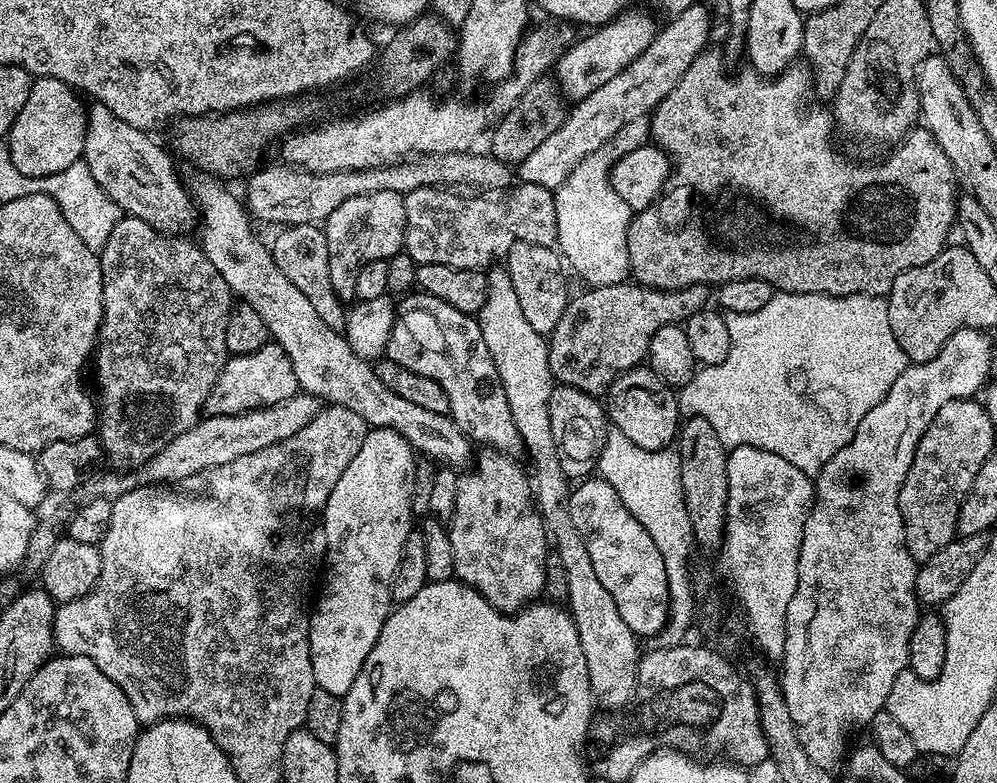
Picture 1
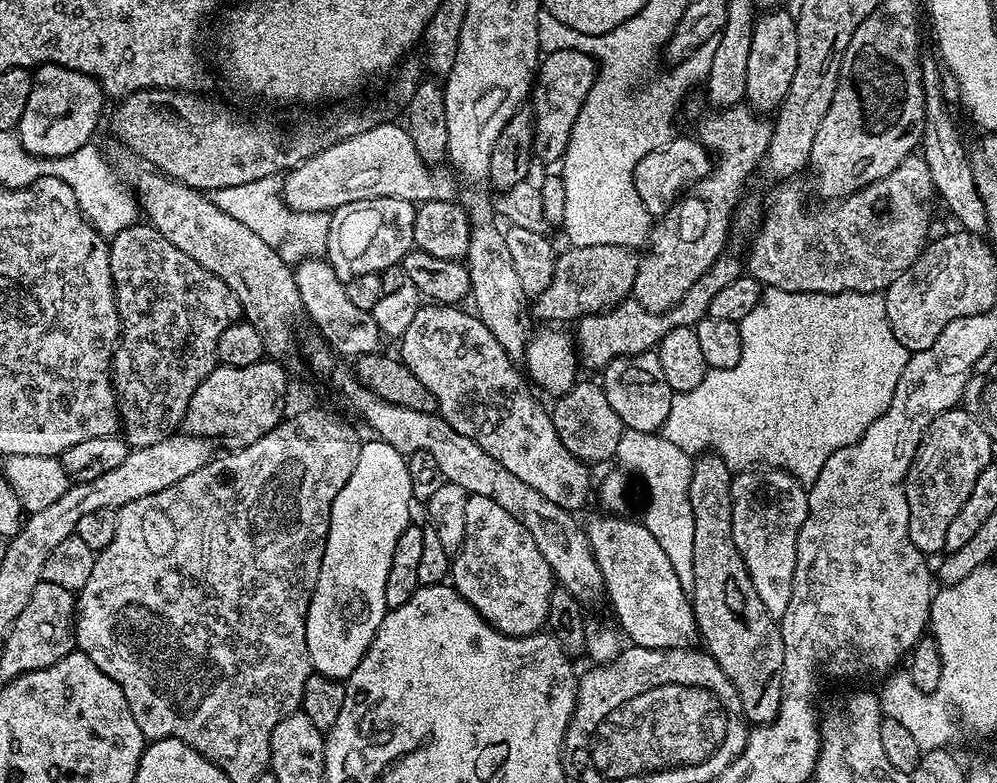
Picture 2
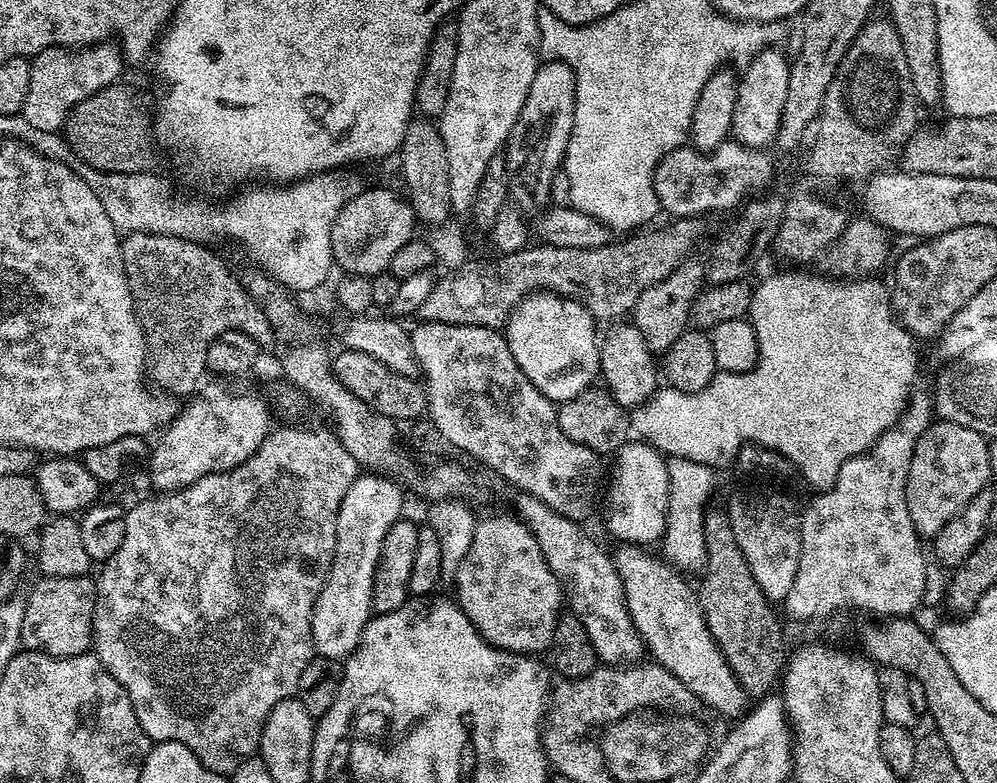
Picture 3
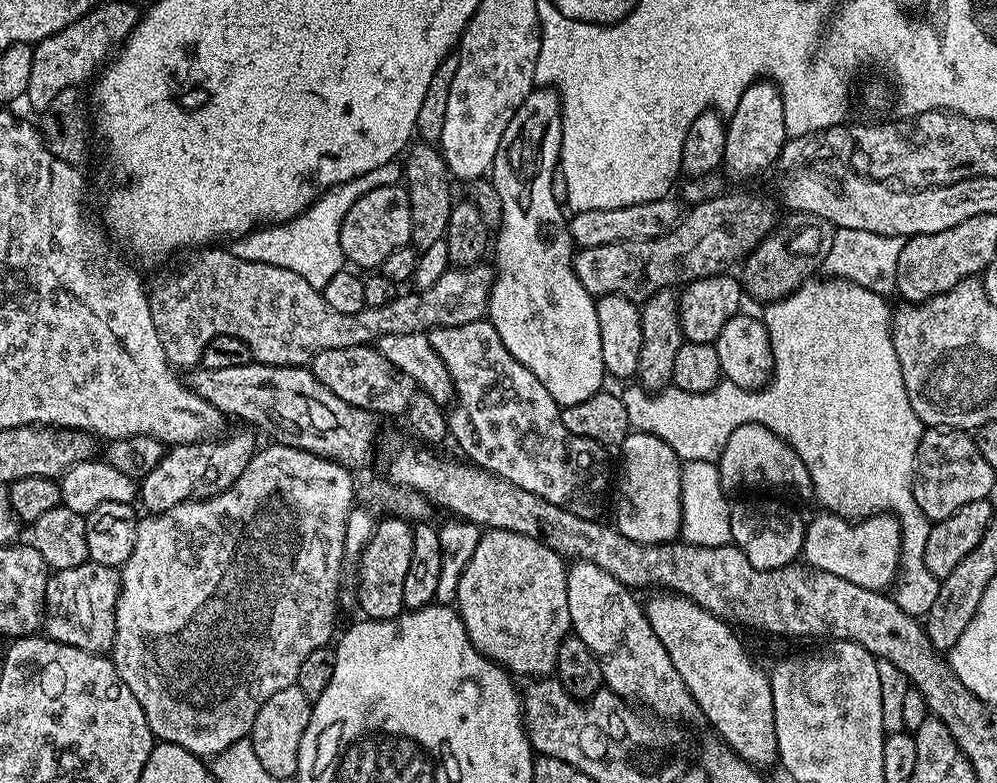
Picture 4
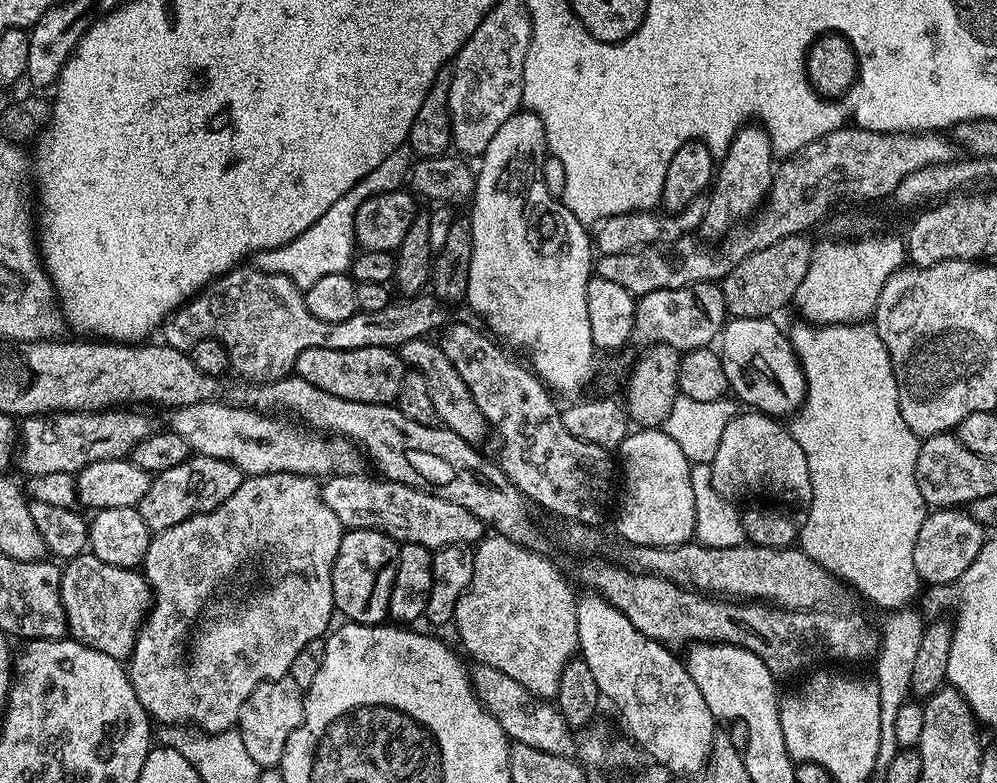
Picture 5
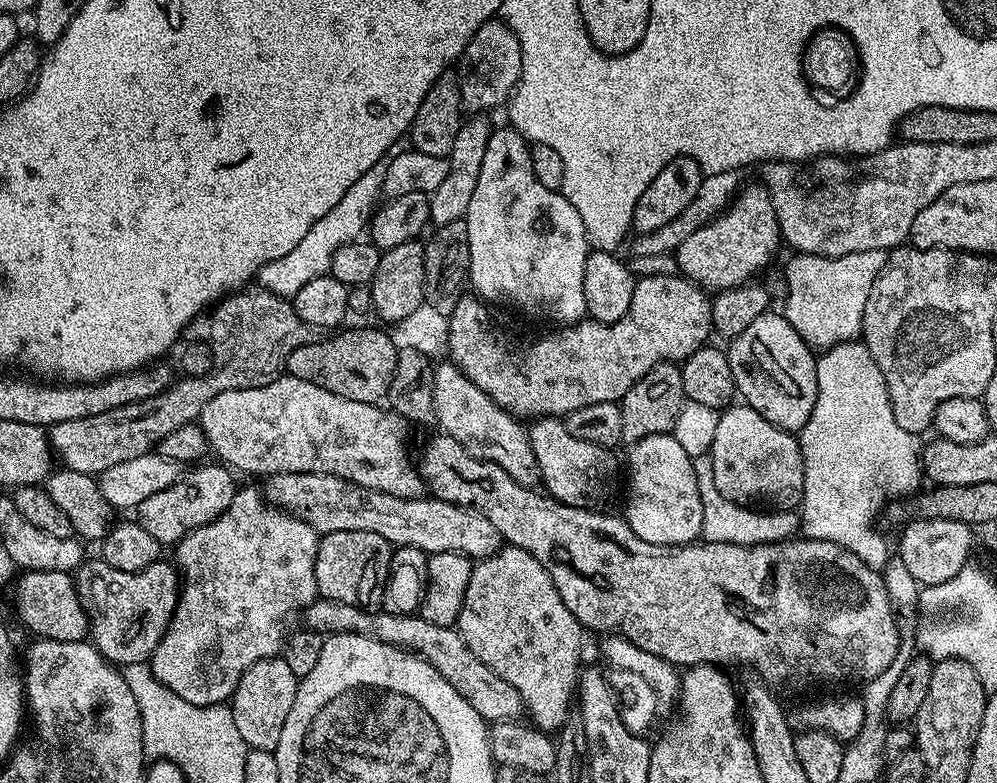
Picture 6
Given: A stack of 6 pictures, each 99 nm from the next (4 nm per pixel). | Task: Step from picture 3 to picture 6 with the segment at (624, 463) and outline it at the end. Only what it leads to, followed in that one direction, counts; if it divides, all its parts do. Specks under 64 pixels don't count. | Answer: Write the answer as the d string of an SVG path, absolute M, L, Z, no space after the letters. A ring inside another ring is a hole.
M651 435L628 450L626 488L628 494L622 514L634 534L655 545L695 543L702 528L702 502L693 457L686 454L675 435Z

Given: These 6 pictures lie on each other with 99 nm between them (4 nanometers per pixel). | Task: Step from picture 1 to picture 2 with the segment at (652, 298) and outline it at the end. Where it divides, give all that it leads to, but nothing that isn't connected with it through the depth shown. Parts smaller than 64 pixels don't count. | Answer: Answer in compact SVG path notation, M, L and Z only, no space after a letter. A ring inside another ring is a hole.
M725 254L682 294L682 298L668 312L647 312L635 298L629 298L616 304L605 312L592 312L589 316L579 317L575 325L574 343L578 349L579 359L588 368L603 370L614 358L619 356L633 356L639 352L653 351L659 345L666 334L675 328L695 328L698 321L703 320L710 310L710 302L714 302L715 296L730 286L742 275L742 260L731 254Z

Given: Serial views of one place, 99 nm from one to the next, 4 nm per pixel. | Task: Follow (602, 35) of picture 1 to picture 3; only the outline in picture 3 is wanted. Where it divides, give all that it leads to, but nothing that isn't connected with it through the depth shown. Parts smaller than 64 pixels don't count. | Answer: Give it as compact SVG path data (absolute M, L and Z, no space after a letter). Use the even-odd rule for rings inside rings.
M544 60L536 69L534 82L530 82L530 94L526 94L522 114L518 114L518 122L514 122L514 130L502 152L502 162L508 171L508 195L511 203L525 213L539 213L549 203L551 179L562 168L564 151L570 142L570 130L574 130L575 101L576 79L570 66L566 66L561 60Z

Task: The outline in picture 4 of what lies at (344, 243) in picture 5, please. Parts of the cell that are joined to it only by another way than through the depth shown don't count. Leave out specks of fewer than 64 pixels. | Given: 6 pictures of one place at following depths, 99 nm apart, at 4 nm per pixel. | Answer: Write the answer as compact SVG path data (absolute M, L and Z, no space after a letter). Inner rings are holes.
M393 162L386 166L378 166L378 170L370 170L370 174L362 174L345 184L339 184L323 192L307 210L298 214L293 220L284 224L269 224L253 228L244 236L235 237L231 241L230 250L238 258L246 258L246 262L266 262L270 266L282 266L286 270L294 270L310 282L310 286L324 289L326 282L334 278L346 264L340 245L340 231L342 218L362 198L362 194L370 194L370 190L400 184L402 168L399 163Z

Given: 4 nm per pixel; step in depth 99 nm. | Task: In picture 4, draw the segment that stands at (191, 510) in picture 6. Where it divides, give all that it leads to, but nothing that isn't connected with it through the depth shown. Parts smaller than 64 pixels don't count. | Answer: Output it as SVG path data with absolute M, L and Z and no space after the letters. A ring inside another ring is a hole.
M244 426L237 429L237 432L229 431L215 440L169 447L158 466L139 481L138 500L144 503L143 511L148 514L165 512L187 500L205 500L225 492L242 475L242 470L246 470L250 458L258 451L257 433Z

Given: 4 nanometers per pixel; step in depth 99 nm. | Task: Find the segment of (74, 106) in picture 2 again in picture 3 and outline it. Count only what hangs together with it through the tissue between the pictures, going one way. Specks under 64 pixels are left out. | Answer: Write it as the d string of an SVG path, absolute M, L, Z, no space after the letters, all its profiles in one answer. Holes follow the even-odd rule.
M101 42L87 48L47 48L29 61L30 83L20 115L36 132L59 131L78 102L119 81L124 67L122 53L115 43Z

